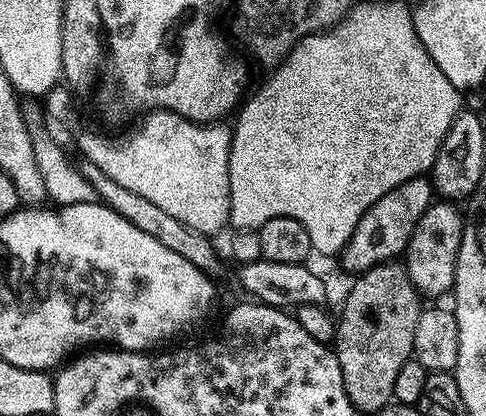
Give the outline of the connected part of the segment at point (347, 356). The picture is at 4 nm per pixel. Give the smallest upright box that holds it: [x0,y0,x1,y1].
[335,262,423,400]

